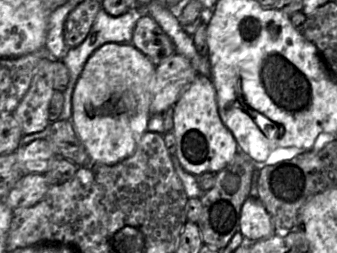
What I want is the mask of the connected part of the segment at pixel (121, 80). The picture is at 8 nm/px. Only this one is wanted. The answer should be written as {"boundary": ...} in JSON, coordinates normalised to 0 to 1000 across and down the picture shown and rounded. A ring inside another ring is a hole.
{"boundary":[[[312,170],[261,229],[217,368],[211,478],[270,644],[338,652],[398,605],[439,514],[460,261],[389,170]]]}

